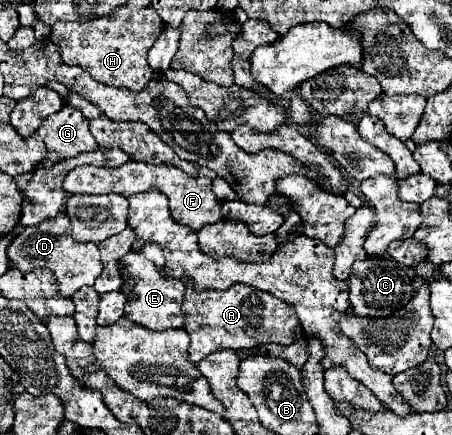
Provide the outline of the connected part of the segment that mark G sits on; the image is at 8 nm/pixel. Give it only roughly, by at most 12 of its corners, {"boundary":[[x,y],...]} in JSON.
{"boundary":[[63,106],[37,132],[43,166],[99,148],[81,110]]}

